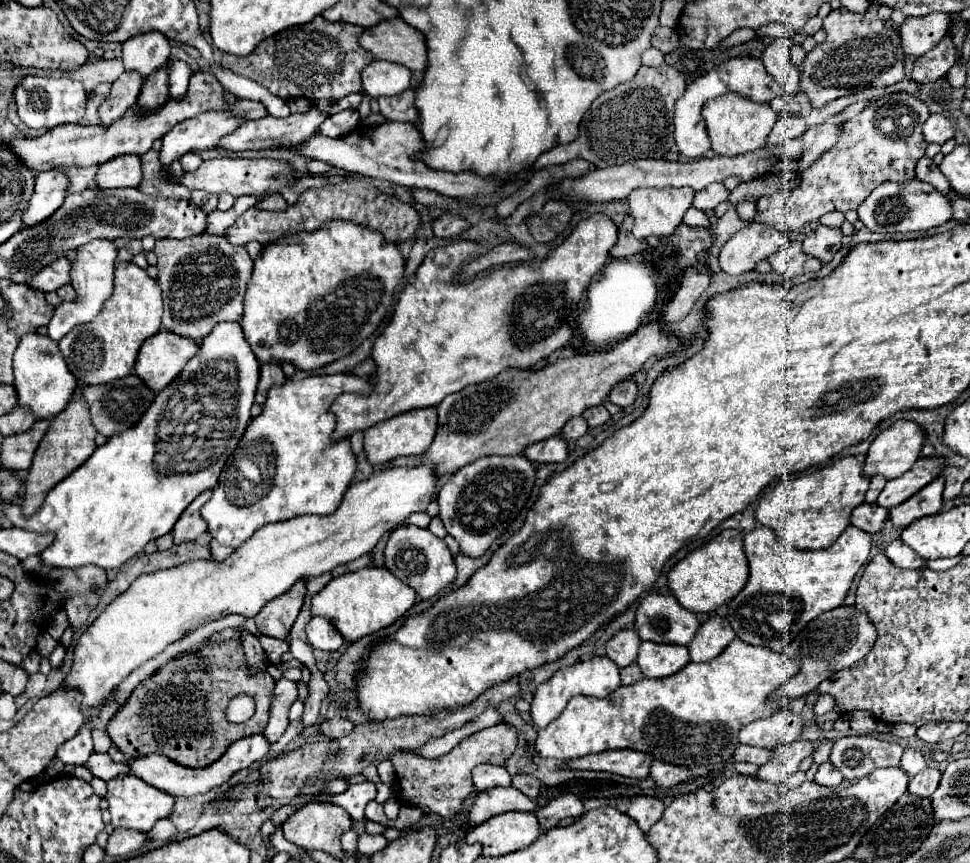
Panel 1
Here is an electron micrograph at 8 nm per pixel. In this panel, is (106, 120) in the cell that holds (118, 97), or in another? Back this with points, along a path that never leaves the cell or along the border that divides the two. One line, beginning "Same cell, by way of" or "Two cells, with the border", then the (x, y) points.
Same cell, by way of (111, 115)

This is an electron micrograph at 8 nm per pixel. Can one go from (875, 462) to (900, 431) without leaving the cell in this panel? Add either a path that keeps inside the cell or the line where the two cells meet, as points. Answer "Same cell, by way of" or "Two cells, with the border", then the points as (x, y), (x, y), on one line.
Same cell, by way of (874, 460)

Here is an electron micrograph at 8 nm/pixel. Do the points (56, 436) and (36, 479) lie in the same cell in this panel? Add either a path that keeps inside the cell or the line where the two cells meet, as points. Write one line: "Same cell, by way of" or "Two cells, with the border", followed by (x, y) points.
Same cell, by way of (57, 463)

